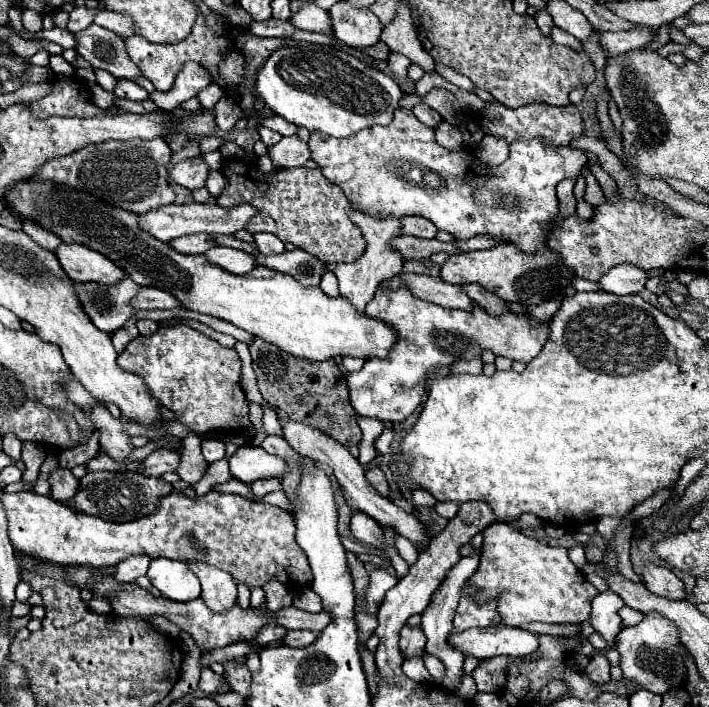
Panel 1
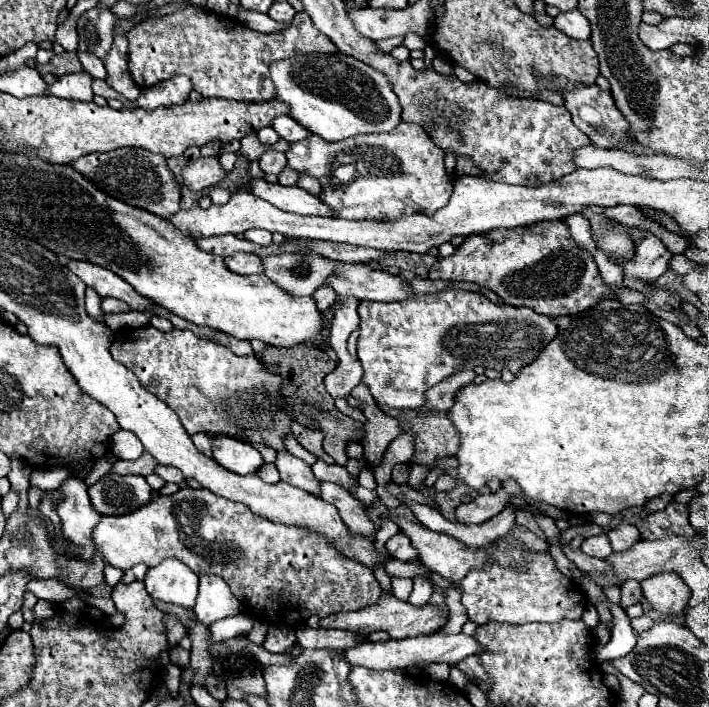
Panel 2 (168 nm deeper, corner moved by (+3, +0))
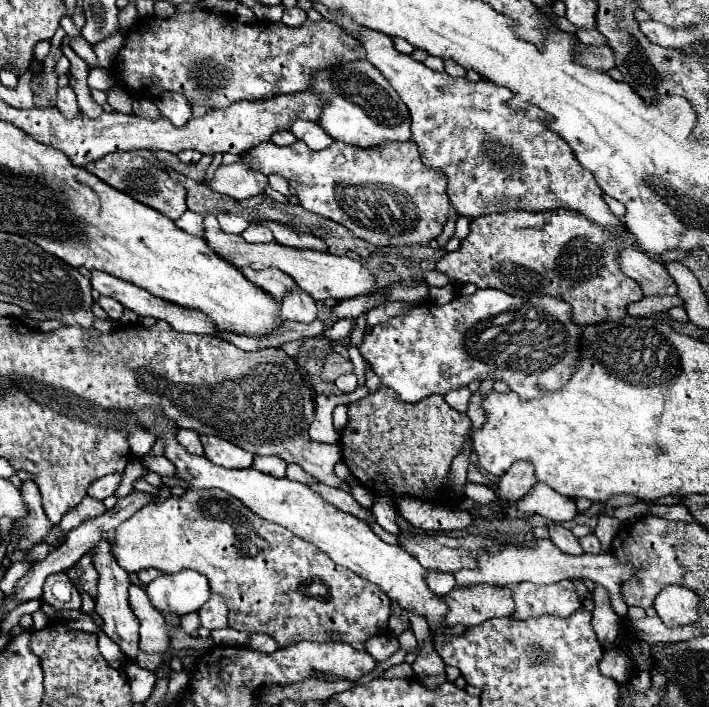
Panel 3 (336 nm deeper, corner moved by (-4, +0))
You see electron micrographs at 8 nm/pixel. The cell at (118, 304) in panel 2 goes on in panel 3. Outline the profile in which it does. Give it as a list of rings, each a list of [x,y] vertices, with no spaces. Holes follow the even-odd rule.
[[[100,296],[100,300],[98,300],[98,304],[102,306],[102,310],[112,318],[112,320],[118,320],[120,316],[122,316],[122,310],[124,310],[124,306],[120,304],[120,302],[116,302],[114,298],[104,298],[104,296]]]

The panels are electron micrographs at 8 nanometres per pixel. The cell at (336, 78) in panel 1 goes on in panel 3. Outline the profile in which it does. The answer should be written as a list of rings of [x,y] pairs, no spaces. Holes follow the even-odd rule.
[[[358,60],[316,74],[310,88],[318,90],[328,100],[328,106],[324,106],[318,124],[330,136],[334,136],[334,140],[358,148],[378,148],[388,142],[412,140],[410,114],[406,104],[400,100],[400,96],[396,96],[396,90],[388,84],[382,72],[368,60]]]

